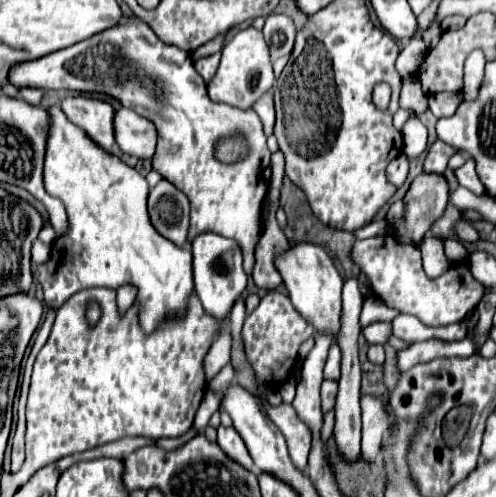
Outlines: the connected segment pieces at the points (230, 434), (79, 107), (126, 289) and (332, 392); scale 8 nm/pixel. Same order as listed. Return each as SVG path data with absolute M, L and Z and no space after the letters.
M219 426L217 432L219 432L217 444L223 448L223 452L225 452L229 458L233 458L235 462L239 462L241 466L245 466L247 470L251 470L251 468L253 468L253 460L251 460L249 452L247 452L245 442L243 442L241 436L237 434L237 430L235 430L235 428Z
M65 98L61 102L61 110L69 118L69 122L83 128L83 132L95 144L99 144L105 152L109 152L117 158L123 158L123 162L127 166L137 164L137 158L123 154L115 142L115 136L113 136L115 110L111 104L107 104L103 100L95 100L95 98Z
M125 284L125 286L121 286L121 288L117 290L117 302L120 309L123 309L123 315L133 306L135 296L137 296L137 288L131 286L131 284Z
M325 380L321 386L321 404L323 404L323 414L333 410L335 406L335 396L337 396L337 382Z

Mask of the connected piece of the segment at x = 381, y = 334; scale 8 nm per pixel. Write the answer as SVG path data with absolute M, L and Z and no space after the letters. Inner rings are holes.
M373 322L373 324L363 328L363 336L369 344L385 344L389 334L391 334L391 324L389 322Z

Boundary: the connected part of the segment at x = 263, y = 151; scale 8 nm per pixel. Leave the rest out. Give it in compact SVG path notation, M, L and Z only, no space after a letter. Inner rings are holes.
M129 16L129 18L123 18L119 26L107 28L75 46L69 46L67 50L59 50L45 58L13 66L9 72L9 82L19 88L31 86L31 88L43 88L43 90L107 94L115 98L121 106L151 120L159 134L157 150L151 158L151 166L167 182L171 182L173 186L179 186L179 190L183 190L191 202L191 234L187 236L187 242L191 244L195 236L205 234L205 232L215 232L225 238L237 240L243 250L245 272L247 276L251 276L251 270L255 266L255 242L259 242L259 234L263 234L263 204L265 204L265 196L267 196L269 180L271 180L271 152L267 148L267 138L263 134L259 116L251 108L241 110L235 106L213 102L207 96L205 82L203 78L199 78L197 70L193 68L193 60L187 52L179 50L177 46L169 46L161 42L141 18ZM237 132L245 134L251 154L241 162L221 164L215 158L215 142L221 136L233 136Z

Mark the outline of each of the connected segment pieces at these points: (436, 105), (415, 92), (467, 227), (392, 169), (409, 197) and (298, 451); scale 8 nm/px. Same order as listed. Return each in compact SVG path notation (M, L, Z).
M441 92L441 94L435 94L435 96L429 96L429 110L435 116L451 116L451 114L455 114L461 100L463 100L463 94Z
M415 76L403 79L400 107L413 108L417 114L419 114L419 110L427 110L427 96L421 92Z
M459 220L455 230L457 230L461 240L467 240L467 242L477 242L479 240L479 232L473 228L473 224L469 220Z
M399 154L395 160L389 162L387 166L387 180L393 184L393 186L401 186L407 178L407 170L409 170L409 158L405 154Z
M419 174L403 198L405 212L393 226L395 240L403 244L419 244L425 232L443 214L447 196L449 186L441 174Z
M263 402L267 408L269 418L275 422L275 426L285 434L291 460L305 470L307 468L307 456L311 450L311 428L297 416L295 408L289 404L281 404L277 408Z

